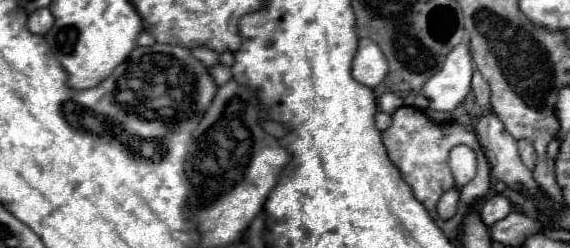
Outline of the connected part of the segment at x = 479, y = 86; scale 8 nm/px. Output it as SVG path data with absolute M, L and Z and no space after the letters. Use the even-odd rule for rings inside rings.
M474 71L474 75L472 75L472 93L474 93L476 103L480 105L480 109L484 113L490 113L492 111L492 107L490 107L490 87L478 71Z

